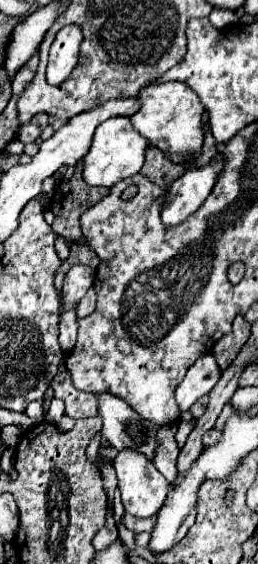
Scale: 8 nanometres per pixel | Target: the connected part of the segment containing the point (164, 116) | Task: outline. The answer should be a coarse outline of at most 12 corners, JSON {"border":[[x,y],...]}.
{"border":[[184,83],[140,91],[134,129],[172,163],[204,145],[204,105]]}

